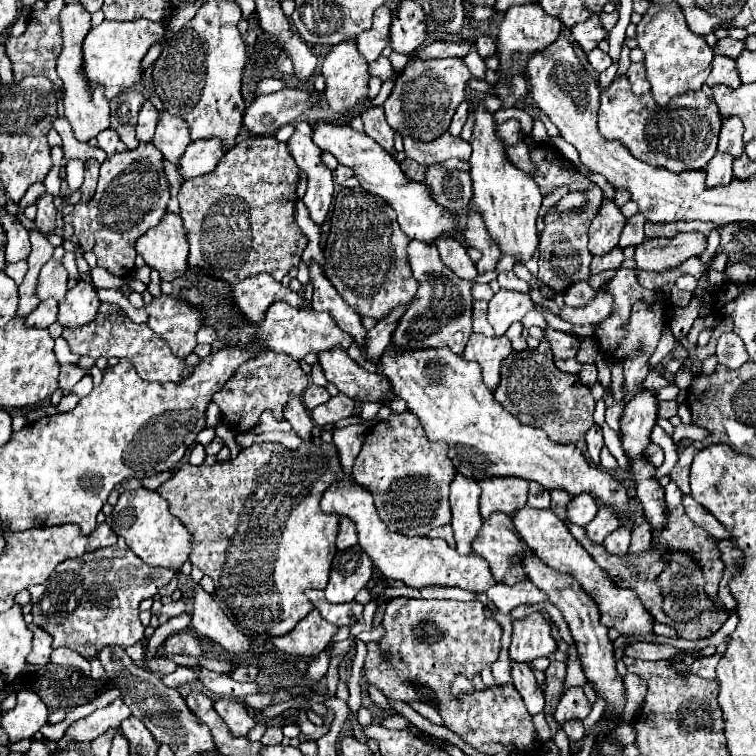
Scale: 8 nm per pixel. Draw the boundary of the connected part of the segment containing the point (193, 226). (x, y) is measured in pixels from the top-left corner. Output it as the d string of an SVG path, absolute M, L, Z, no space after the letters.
M272 135L244 139L220 159L214 171L186 179L178 191L178 203L190 245L188 263L210 271L210 275L218 275L228 283L238 283L256 273L270 273L276 281L282 281L290 267L300 263L302 251L308 245L308 237L294 219L298 181L300 169L288 151L288 143L282 143Z

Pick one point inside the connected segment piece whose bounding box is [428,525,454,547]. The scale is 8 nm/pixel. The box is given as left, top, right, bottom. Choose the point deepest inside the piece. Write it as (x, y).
(445, 532)

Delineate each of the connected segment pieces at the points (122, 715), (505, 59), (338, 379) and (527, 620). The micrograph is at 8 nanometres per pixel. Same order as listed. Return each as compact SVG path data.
M114 699L106 707L96 709L92 715L74 721L68 727L66 735L58 741L58 749L66 749L66 745L72 741L92 741L110 727L118 729L126 717L128 717L128 705L124 703L124 699Z
M516 5L510 7L504 15L504 21L498 31L498 55L500 55L500 69L496 71L498 81L492 87L492 95L502 101L502 109L516 107L520 101L528 97L528 85L526 85L526 63L530 57L544 53L544 49L558 39L558 33L562 29L562 23L558 19L544 13L540 5Z
M338 347L334 351L324 351L322 355L318 355L318 361L324 369L326 379L334 383L338 391L350 395L352 399L358 399L360 403L374 401L386 405L396 399L396 393L386 381L386 375L382 375L380 371L366 371Z
M532 613L512 623L510 659L530 663L536 657L548 657L556 651L556 641L550 635L550 625L540 613Z

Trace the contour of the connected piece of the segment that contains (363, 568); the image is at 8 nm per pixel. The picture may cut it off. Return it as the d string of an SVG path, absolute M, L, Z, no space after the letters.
M358 547L336 551L330 571L328 587L324 595L330 603L348 603L354 601L356 593L368 585L374 575L374 565L370 557Z

